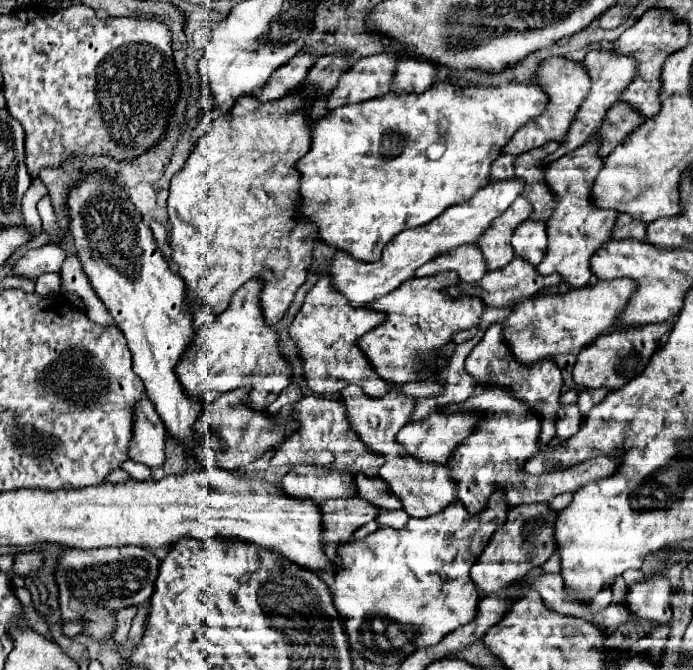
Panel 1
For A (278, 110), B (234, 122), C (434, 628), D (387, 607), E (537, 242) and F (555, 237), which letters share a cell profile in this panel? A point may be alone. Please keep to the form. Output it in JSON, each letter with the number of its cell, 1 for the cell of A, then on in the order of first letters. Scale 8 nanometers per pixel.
{"A":1,"B":1,"C":2,"D":2,"E":3,"F":4}

